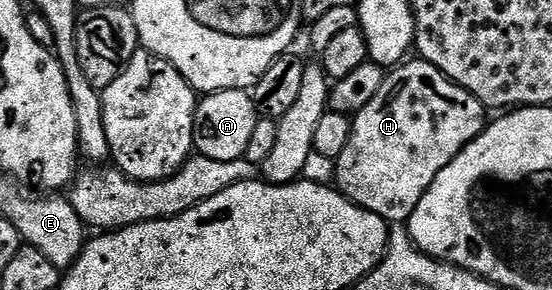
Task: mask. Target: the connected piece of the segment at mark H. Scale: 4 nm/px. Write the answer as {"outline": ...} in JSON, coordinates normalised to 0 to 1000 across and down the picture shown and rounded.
{"outline":[[[763,197],[730,214],[701,255],[696,293],[688,293],[688,321],[681,321],[681,334],[639,400],[630,500],[623,500],[623,528],[616,528],[609,552],[611,655],[649,714],[697,755],[701,772],[734,772],[754,707],[761,707],[761,679],[768,679],[790,610],[797,610],[797,583],[810,576],[864,466],[873,462],[880,397],[882,372],[855,321],[797,252],[790,224]]]}

